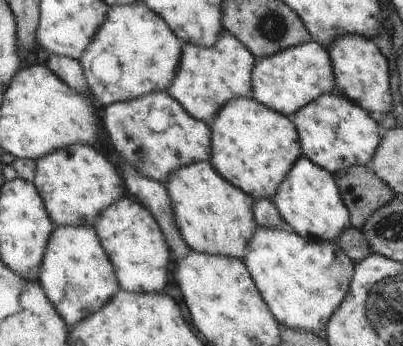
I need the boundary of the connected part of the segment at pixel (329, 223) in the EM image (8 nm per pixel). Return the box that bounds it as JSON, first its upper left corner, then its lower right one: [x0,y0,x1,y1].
[271,155,352,242]

